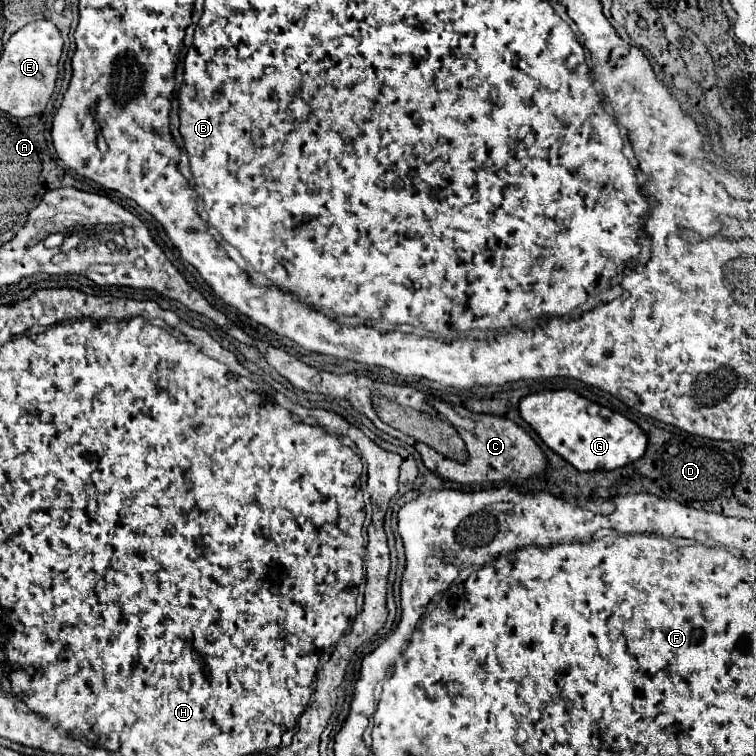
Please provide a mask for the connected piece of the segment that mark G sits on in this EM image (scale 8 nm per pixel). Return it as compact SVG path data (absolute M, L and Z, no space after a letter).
M571 389L539 391L519 401L519 413L543 443L569 461L577 471L619 469L643 457L647 435L633 421L607 407L601 407L599 415L589 415L587 405L589 401Z

